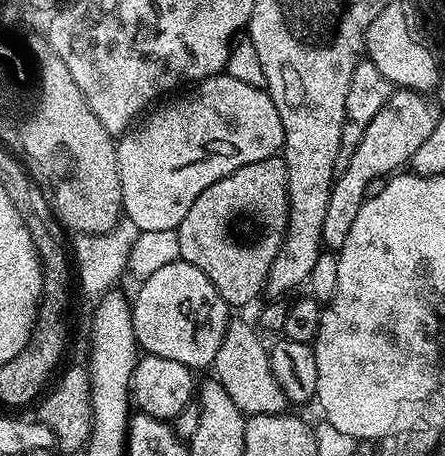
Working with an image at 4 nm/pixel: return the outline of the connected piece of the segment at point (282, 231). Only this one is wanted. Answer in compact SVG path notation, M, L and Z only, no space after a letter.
M277 154L262 162L250 162L250 166L242 166L234 170L234 174L226 174L226 178L218 178L214 186L206 186L202 194L194 199L194 204L176 228L179 259L190 262L190 266L198 266L210 282L214 282L214 290L230 306L248 304L259 292L265 291L270 274L270 266L274 266L274 258L284 241L288 229L288 175L283 155Z

